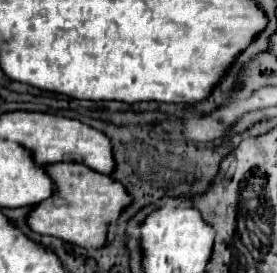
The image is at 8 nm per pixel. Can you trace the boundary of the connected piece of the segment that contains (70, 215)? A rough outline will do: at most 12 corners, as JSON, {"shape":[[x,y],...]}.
{"shape":[[78,163],[44,167],[54,195],[32,207],[34,233],[106,245],[130,203],[108,175]]}

